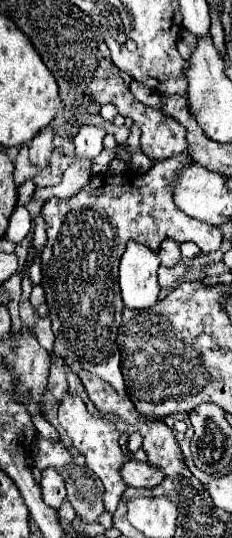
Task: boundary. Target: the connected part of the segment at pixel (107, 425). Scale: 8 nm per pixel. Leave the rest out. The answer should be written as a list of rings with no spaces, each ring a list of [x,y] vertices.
[[[67,390],[63,400],[59,402],[59,424],[65,428],[67,436],[71,438],[73,446],[85,456],[87,466],[101,478],[103,486],[105,486],[105,494],[103,494],[103,504],[107,512],[115,512],[123,490],[127,488],[125,482],[119,476],[119,468],[121,464],[127,462],[127,458],[123,458],[123,452],[119,448],[119,432],[115,428],[115,424],[111,420],[97,420],[87,412],[87,406],[83,404],[81,396],[73,390]]]

